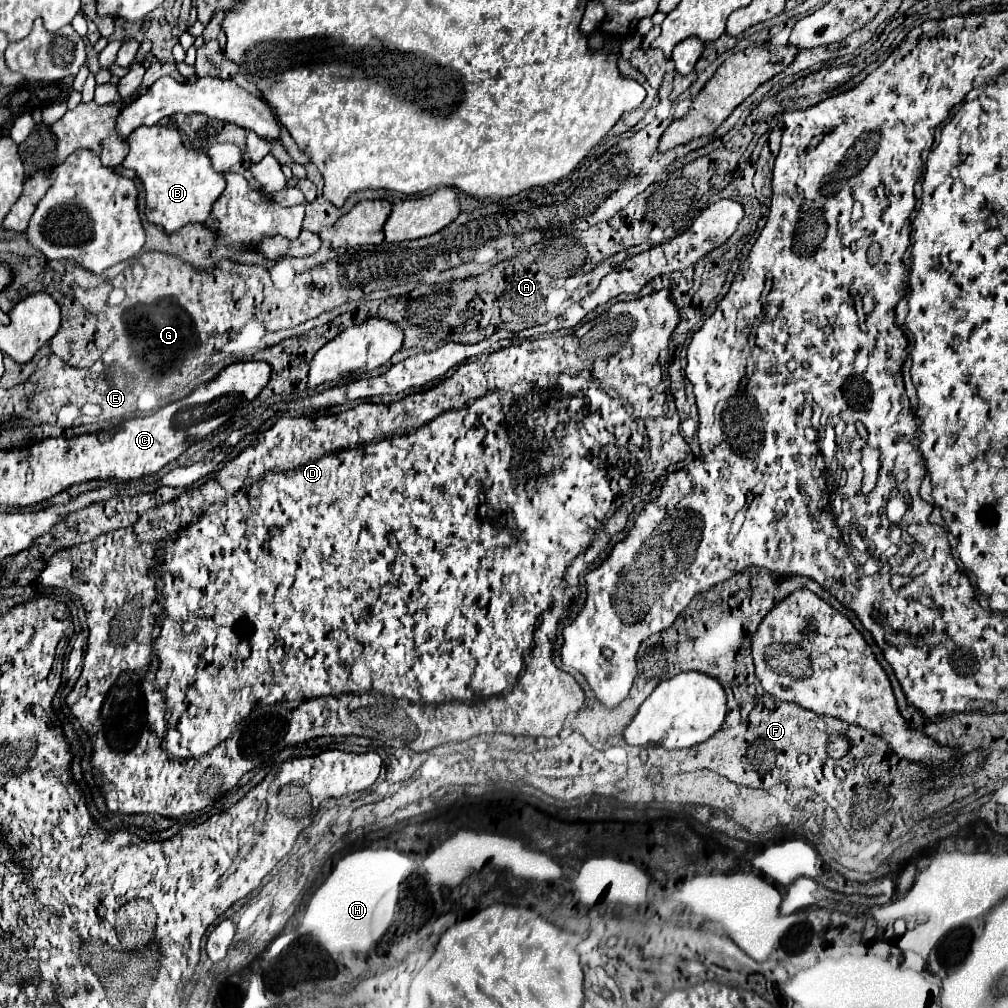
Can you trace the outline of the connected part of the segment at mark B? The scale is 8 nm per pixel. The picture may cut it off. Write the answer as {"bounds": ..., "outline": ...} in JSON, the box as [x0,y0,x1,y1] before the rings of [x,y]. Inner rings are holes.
{"bounds":[122,126,226,234],"outline":[[[140,126],[128,138],[128,154],[122,162],[124,168],[136,172],[144,186],[146,220],[158,224],[172,234],[186,224],[204,224],[210,218],[210,206],[222,194],[226,182],[222,174],[214,172],[210,158],[182,146],[180,134],[172,126]]]}

